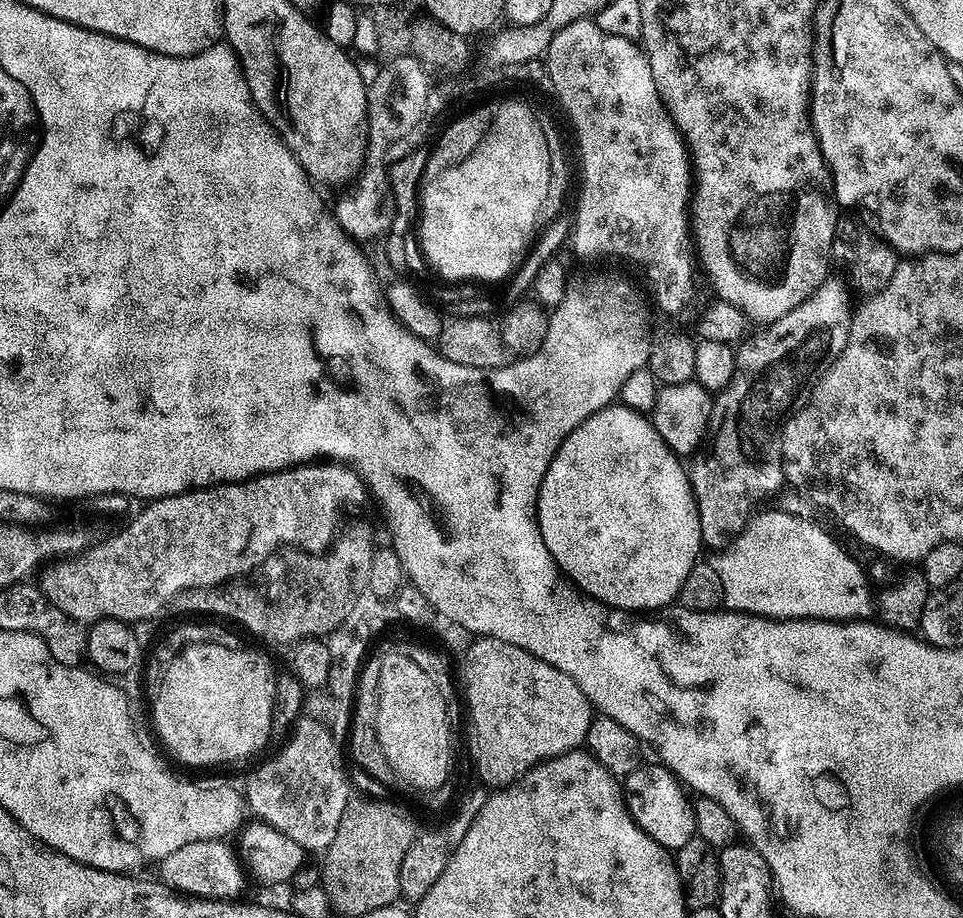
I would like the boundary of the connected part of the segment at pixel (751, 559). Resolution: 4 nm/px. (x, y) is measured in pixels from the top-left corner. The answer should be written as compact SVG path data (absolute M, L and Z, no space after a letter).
M760 510L747 521L745 527L736 535L726 548L715 557L714 563L718 578L722 578L722 604L729 612L749 612L751 616L765 616L768 620L866 620L874 612L874 592L869 573L865 565L856 561L857 557L849 552L843 543L839 544L826 529L804 516L795 516L792 512L764 512Z

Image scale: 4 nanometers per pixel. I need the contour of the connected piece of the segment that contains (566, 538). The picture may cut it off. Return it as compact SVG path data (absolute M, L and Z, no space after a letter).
M613 402L607 408L598 410L586 422L578 427L564 439L562 446L554 454L550 466L546 470L546 478L542 478L540 497L536 503L536 520L540 524L542 542L546 542L546 550L554 558L560 571L584 593L585 596L605 604L607 608L621 608L623 612L633 614L648 614L653 610L663 610L673 603L680 595L682 582L686 580L686 574L701 559L698 506L695 504L695 495L692 492L689 469L685 461L666 446L662 434L652 425L651 419L641 412L635 412L622 403Z

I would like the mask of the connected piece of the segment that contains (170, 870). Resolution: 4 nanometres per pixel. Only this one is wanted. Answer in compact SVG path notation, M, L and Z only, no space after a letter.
M227 839L186 842L186 846L174 850L174 854L159 863L159 879L167 884L169 889L192 898L235 901L239 897L236 895L244 888L245 865L238 852L236 857L235 850L228 843Z

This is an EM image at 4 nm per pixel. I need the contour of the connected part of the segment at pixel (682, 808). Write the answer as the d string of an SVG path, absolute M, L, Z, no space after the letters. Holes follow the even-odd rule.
M659 762L641 763L629 776L623 777L622 791L630 818L658 846L675 850L686 846L696 835L692 803L684 786L672 775L672 771ZM688 795L688 797L686 796Z

